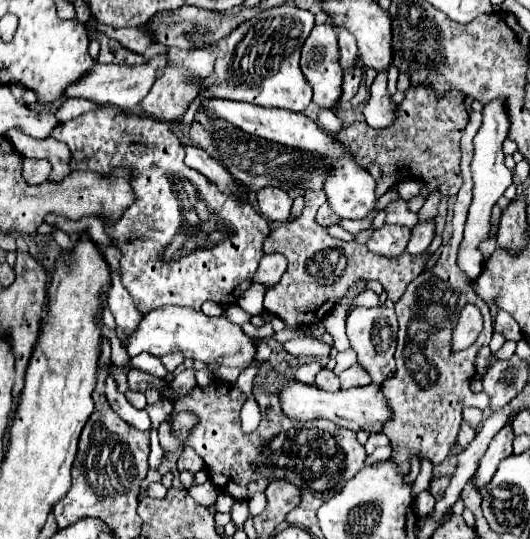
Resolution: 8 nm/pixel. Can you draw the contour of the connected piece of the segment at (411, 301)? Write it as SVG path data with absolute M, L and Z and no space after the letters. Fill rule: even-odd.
M463 180L463 186L457 194L455 216L453 216L453 236L443 248L435 268L417 276L405 290L403 298L395 304L395 314L399 322L397 332L397 372L393 378L381 384L381 390L389 402L393 418L385 424L383 434L389 438L391 456L389 460L397 464L401 474L411 470L411 458L429 460L431 464L441 464L451 446L455 444L462 410L465 407L478 407L484 410L489 406L489 396L484 392L473 394L469 382L475 374L475 356L483 342L491 342L493 324L487 304L473 292L471 280L457 268L457 248L461 244L463 226L467 220L467 210L471 204L471 180ZM465 304L479 304L483 314L483 332L467 350L451 350L451 326L457 322L457 316Z

